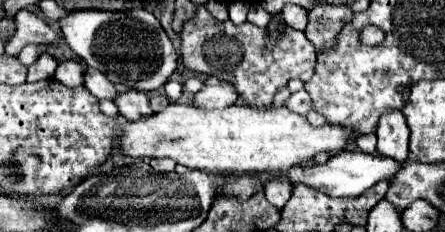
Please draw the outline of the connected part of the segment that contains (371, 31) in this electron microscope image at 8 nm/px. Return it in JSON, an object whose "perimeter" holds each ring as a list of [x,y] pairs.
{"perimeter":[[[368,24],[360,30],[360,42],[368,44],[368,46],[378,46],[384,42],[384,32],[380,28],[376,28],[374,24]]]}

